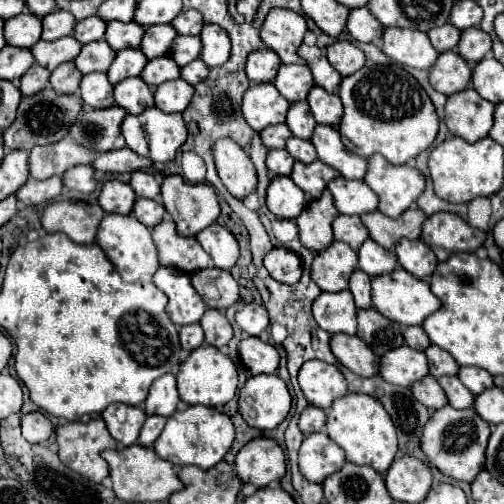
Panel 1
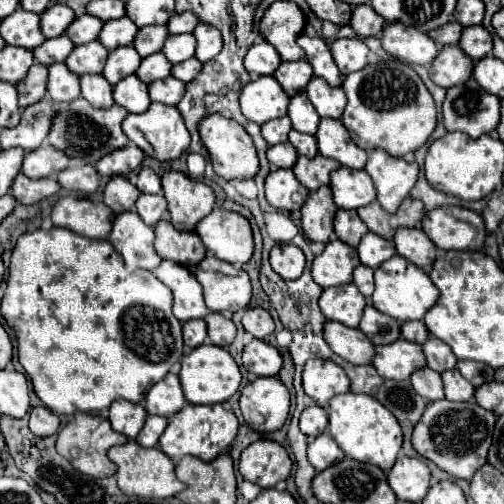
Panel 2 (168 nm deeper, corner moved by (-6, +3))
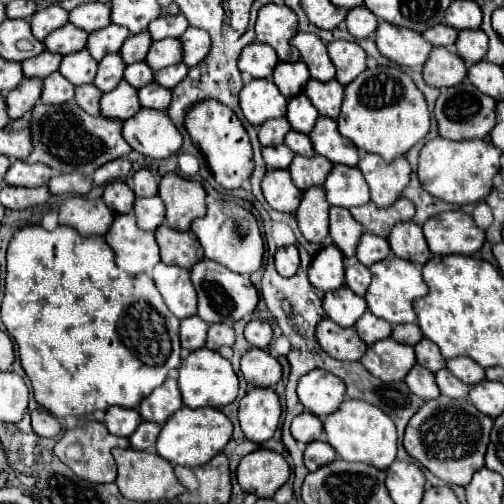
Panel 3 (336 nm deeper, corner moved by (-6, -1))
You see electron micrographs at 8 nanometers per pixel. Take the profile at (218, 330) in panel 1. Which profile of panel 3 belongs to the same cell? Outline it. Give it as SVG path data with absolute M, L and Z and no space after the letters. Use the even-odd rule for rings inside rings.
M210 324L208 326L208 342L206 348L218 350L222 346L234 344L234 328L228 324Z

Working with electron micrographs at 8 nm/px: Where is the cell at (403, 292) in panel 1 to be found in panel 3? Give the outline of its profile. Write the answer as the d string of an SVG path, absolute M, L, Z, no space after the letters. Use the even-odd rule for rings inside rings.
M390 254L390 258L376 262L374 266L370 266L372 272L372 282L366 290L366 304L368 310L378 316L384 318L390 324L408 324L408 322L416 322L416 310L414 310L414 300L422 298L428 294L428 286L422 280L422 272L418 270L418 266L414 266L412 262L406 262L394 254Z

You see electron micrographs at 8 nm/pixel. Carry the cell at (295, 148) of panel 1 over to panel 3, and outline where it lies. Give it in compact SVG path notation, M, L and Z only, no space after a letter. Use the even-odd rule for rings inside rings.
M290 130L290 132L286 134L286 146L288 146L294 154L300 154L300 156L306 156L306 158L314 156L314 146L312 146L310 138L308 138L306 134L302 134L302 132Z

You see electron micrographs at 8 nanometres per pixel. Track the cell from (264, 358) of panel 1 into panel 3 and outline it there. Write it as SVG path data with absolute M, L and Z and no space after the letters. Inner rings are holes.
M250 348L242 356L240 370L252 386L274 386L282 378L280 362L262 348Z

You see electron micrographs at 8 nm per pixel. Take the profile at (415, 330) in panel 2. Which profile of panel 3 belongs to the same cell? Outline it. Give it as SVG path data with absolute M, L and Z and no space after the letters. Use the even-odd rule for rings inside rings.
M400 324L400 326L394 326L392 338L402 342L402 344L416 346L424 336L422 336L422 330L416 324Z

